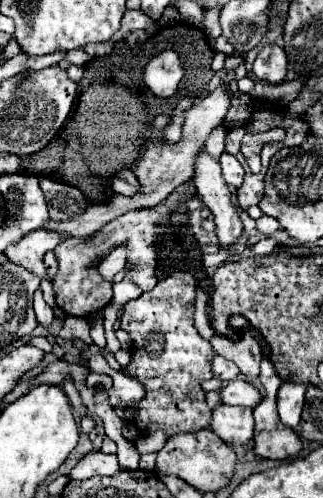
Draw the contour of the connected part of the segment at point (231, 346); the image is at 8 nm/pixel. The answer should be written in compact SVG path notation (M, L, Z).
M250 332L242 334L242 338L238 338L238 340L230 340L226 336L214 334L210 338L210 344L212 344L216 354L232 360L244 376L256 378L260 374L262 350L260 350L258 340Z

